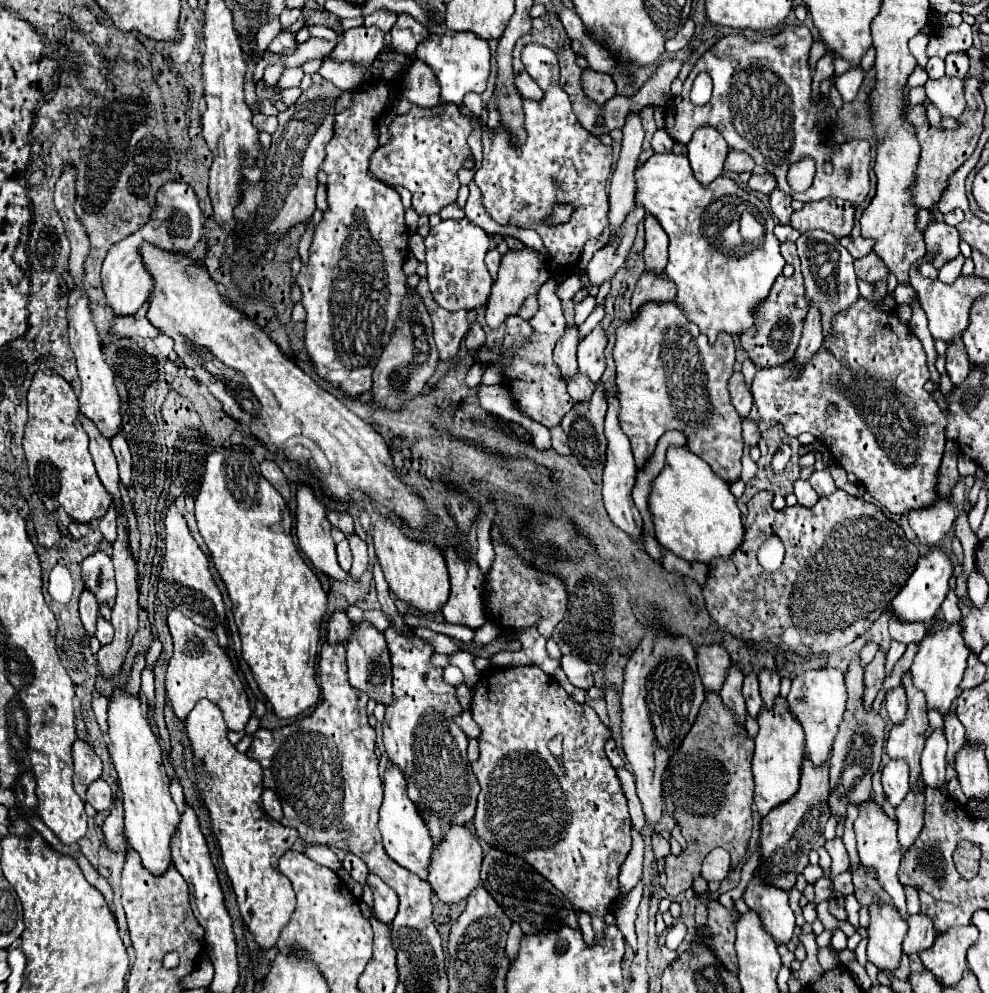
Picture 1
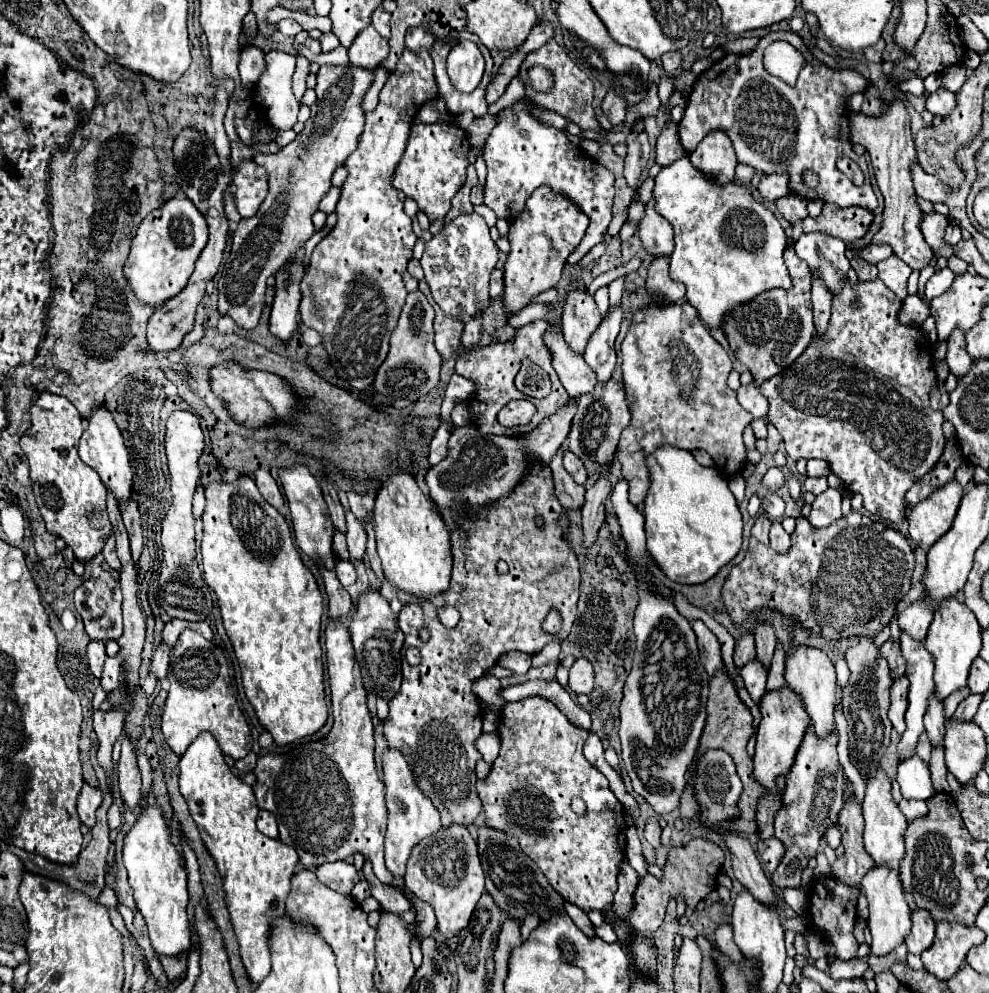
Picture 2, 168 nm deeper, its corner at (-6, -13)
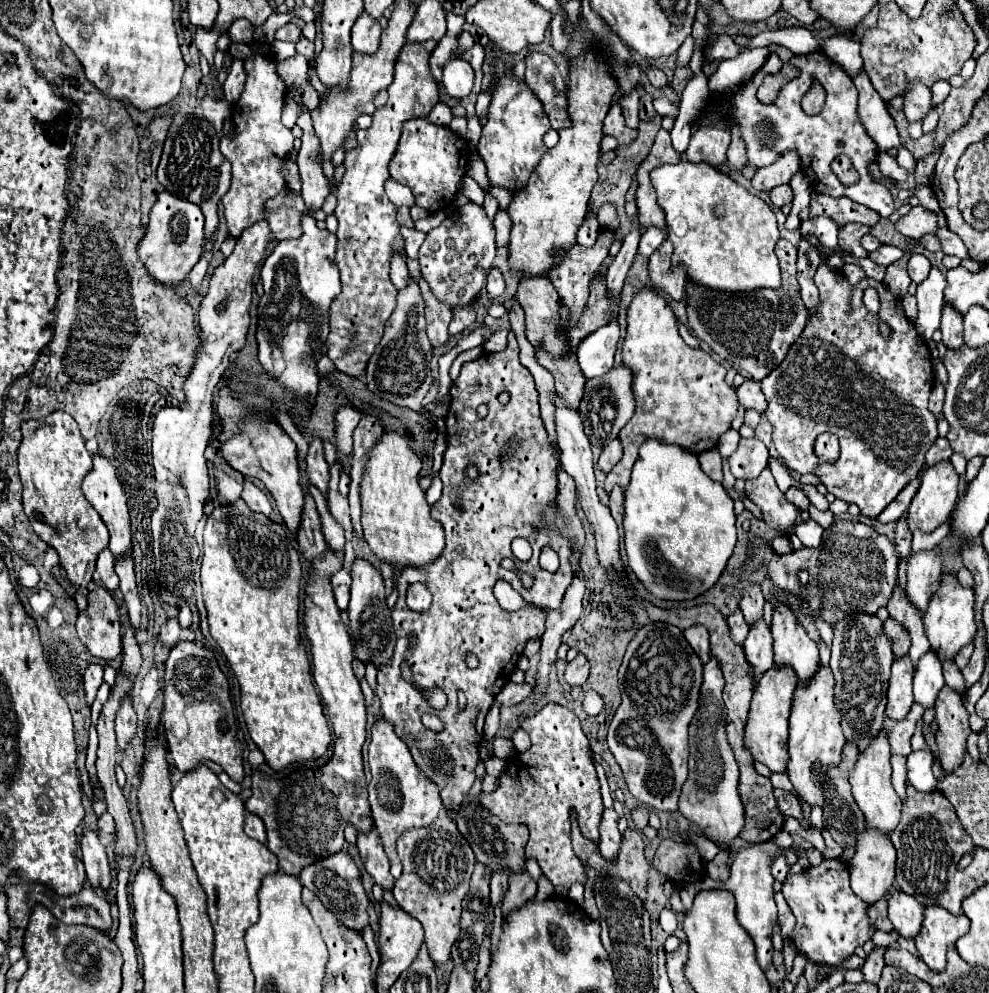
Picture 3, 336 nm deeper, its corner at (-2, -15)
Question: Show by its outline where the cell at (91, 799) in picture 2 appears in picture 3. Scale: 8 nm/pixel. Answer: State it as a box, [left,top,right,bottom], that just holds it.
[81,830,111,892]

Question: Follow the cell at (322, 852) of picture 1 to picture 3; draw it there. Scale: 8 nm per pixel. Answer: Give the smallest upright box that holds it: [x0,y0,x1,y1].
[299,852,369,934]

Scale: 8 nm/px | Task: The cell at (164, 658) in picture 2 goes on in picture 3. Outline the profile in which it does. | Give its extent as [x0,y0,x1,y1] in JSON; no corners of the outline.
[159,616,181,648]

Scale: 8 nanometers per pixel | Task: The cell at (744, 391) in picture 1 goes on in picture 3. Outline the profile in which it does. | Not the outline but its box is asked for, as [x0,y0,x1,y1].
[737,380,767,412]

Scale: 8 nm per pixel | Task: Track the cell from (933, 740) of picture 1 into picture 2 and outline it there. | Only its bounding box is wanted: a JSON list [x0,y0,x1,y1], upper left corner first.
[925,698,945,746]

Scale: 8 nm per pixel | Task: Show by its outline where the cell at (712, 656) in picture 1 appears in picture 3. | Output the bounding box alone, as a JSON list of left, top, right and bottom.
[683,626,709,664]

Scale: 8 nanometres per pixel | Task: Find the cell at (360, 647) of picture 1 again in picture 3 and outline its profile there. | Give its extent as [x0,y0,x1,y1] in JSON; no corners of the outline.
[349,558,395,664]

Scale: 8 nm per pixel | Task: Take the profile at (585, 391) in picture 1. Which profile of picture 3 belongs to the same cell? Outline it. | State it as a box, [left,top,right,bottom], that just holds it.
[515,278,567,358]

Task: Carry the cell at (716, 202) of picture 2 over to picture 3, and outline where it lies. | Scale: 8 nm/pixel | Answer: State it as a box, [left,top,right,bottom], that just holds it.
[651,162,781,290]

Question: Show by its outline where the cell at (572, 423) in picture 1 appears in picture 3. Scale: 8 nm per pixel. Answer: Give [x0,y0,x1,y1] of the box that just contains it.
[579,364,635,446]

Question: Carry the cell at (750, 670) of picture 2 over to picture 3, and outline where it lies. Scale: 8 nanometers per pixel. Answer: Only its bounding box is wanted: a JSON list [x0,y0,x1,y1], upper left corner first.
[743,620,773,676]

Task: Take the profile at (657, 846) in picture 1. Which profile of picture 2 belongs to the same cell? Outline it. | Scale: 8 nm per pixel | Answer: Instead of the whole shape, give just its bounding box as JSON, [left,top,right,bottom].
[645,818,663,850]

